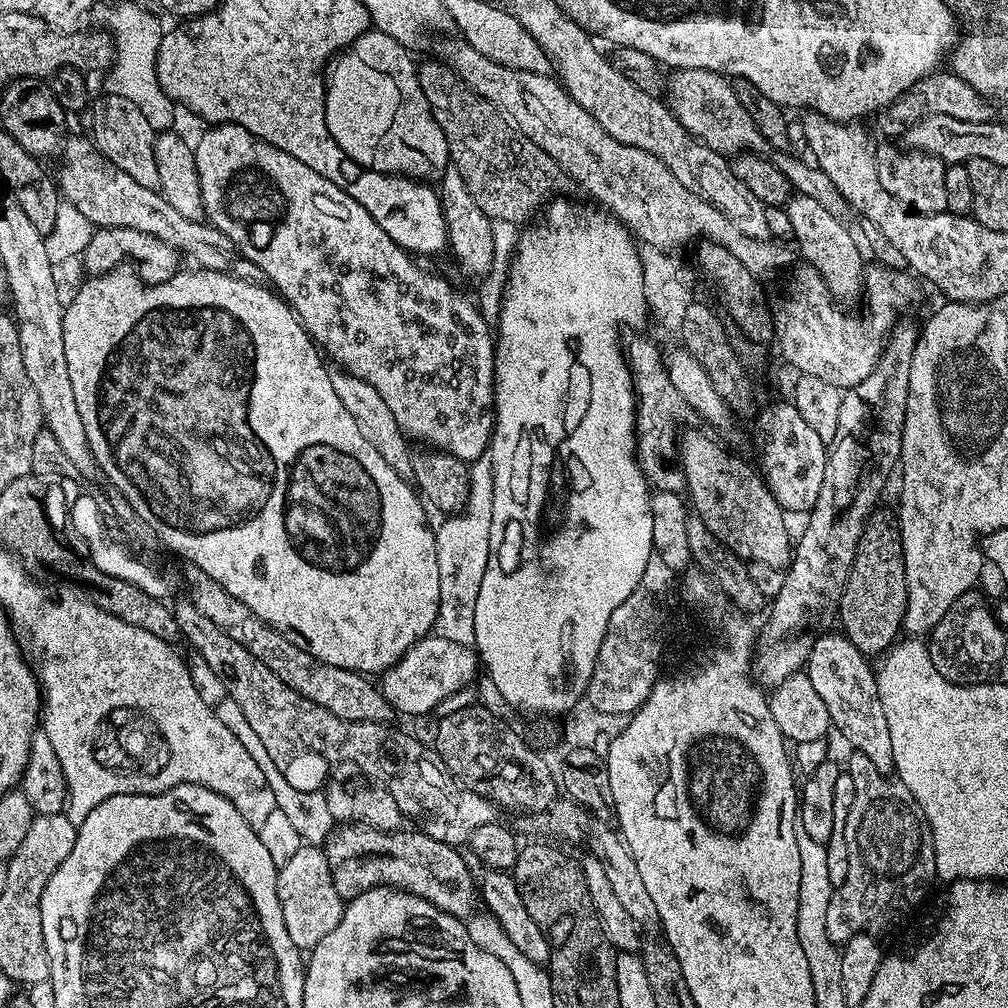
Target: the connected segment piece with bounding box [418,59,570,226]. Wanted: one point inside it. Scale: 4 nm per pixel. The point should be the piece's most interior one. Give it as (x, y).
(510, 178)

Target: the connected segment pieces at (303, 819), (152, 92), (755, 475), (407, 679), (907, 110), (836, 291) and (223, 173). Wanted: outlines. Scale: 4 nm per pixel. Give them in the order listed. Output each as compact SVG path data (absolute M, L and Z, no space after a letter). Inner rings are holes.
M224 696L218 703L215 703L216 717L232 734L234 734L242 746L249 751L250 756L254 759L262 770L262 774L266 775L266 782L270 784L270 790L273 791L276 805L286 814L286 818L293 823L294 830L298 831L300 838L309 845L323 845L328 837L332 834L336 821L330 814L327 795L323 791L302 791L297 790L290 782L286 781L282 773L278 771L274 761L271 760L270 754L266 751L266 746L260 741L258 734L251 729L250 722L246 719L246 714L242 713L242 708L232 699L232 697Z
M120 4L105 14L103 27L112 33L112 41L116 47L116 58L106 72L107 91L111 95L134 102L134 106L138 106L138 110L146 114L146 122L150 122L152 129L171 129L172 119L178 113L178 108L162 90L156 73L158 50L166 31L165 25L160 25L160 20L154 13L147 12L136 4Z
M698 430L684 431L677 441L677 457L684 472L685 487L691 507L697 519L705 523L706 528L737 557L747 562L750 560L769 563L775 568L785 569L791 563L794 551L792 534L788 532L786 514L780 504L770 494L759 471L744 460L730 454L714 439Z
M429 634L423 636L417 644L410 646L400 661L390 666L379 677L378 687L386 702L400 715L424 716L428 711L437 709L447 696L457 689L471 685L476 671L481 671L480 657L475 647L459 645L449 639Z
M940 70L926 79L920 80L910 90L906 90L890 106L875 113L874 121L880 127L881 137L900 138L915 124L920 124L934 114L950 114L950 118L962 118L964 122L986 122L994 116L993 105L974 90L962 78L958 78L951 70Z
M796 194L789 199L786 207L790 214L791 239L796 240L800 247L803 261L820 272L837 301L852 300L856 295L859 297L864 291L866 263L864 264L864 256L852 237L853 229L834 218L834 214L829 214L819 202L814 202L814 198Z
M214 124L207 130L209 132L194 144L198 182L207 223L222 230L222 234L226 234L226 238L234 242L236 251L240 255L245 256L250 262L254 262L254 266L264 271L267 283L296 313L300 323L304 325L309 336L316 341L329 361L332 359L343 371L354 374L356 378L362 378L362 382L370 382L370 386L374 386L374 390L382 394L382 399L386 401L386 406L390 406L390 411L393 412L405 437L413 441L414 439L421 440L419 442L421 445L437 448L439 452L448 452L465 462L481 459L489 451L494 431L492 379L496 354L489 321L484 319L479 307L473 301L471 304L450 281L443 280L432 272L423 272L415 264L417 261L404 249L399 248L390 238L390 234L386 234L386 230L382 230L382 226L378 226L378 222L370 218L370 214L366 214L363 206L358 206L358 202L354 202L350 194L334 186L330 178L322 178L322 174L310 170L306 162L298 162L298 158L286 154L286 150L278 150L278 146L259 140L254 134L250 134L250 130L237 124Z

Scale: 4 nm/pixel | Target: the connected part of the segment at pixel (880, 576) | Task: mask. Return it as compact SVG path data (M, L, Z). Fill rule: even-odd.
M877 510L868 517L868 523L865 524L864 533L858 542L854 566L840 599L838 624L860 652L869 658L876 658L897 643L907 609L908 587L900 521L893 513L891 516L888 512Z

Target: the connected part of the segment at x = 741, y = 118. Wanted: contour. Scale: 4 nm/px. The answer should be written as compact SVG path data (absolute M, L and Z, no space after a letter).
M677 68L667 77L666 100L676 120L682 122L689 134L710 146L710 150L721 154L765 151L762 134L746 106L738 102L738 94L729 77L701 68Z

